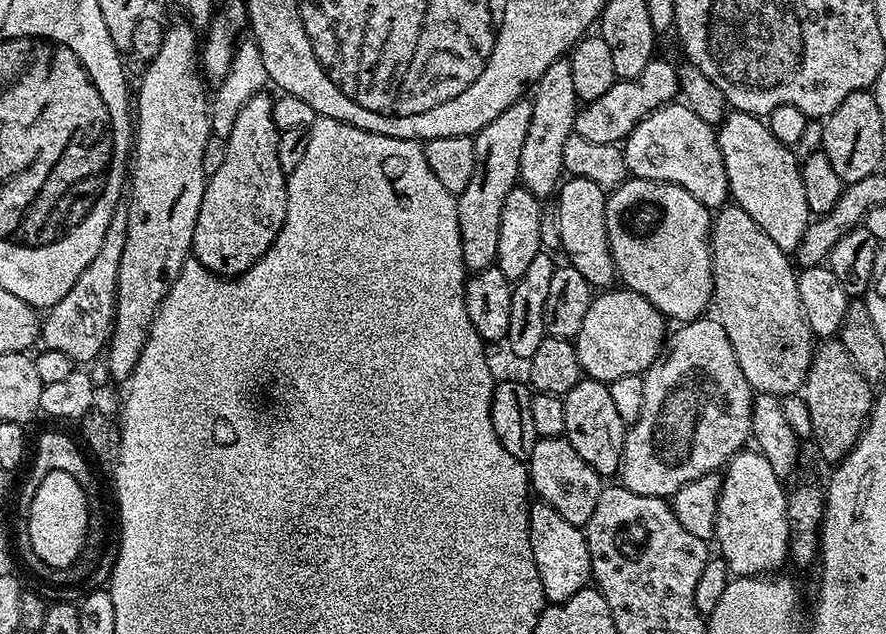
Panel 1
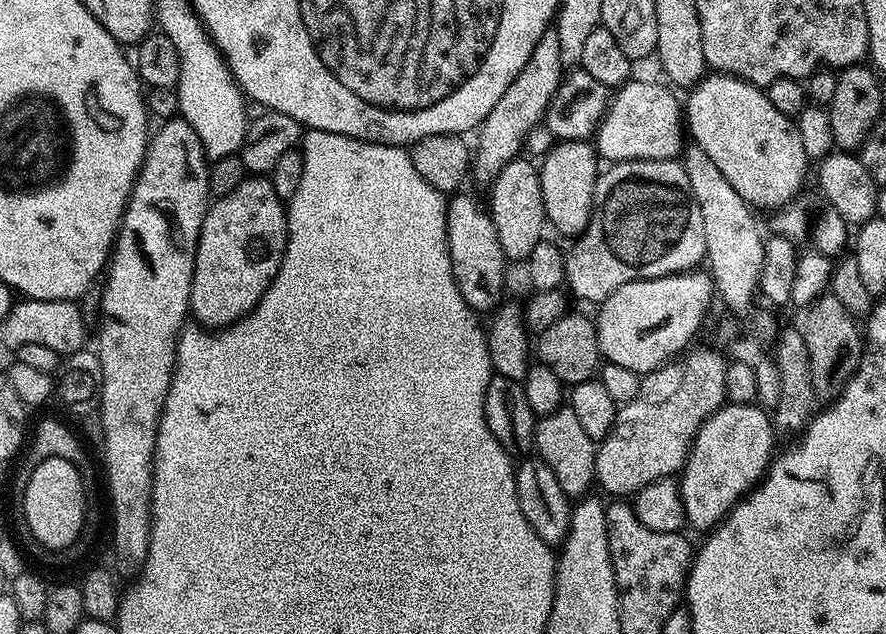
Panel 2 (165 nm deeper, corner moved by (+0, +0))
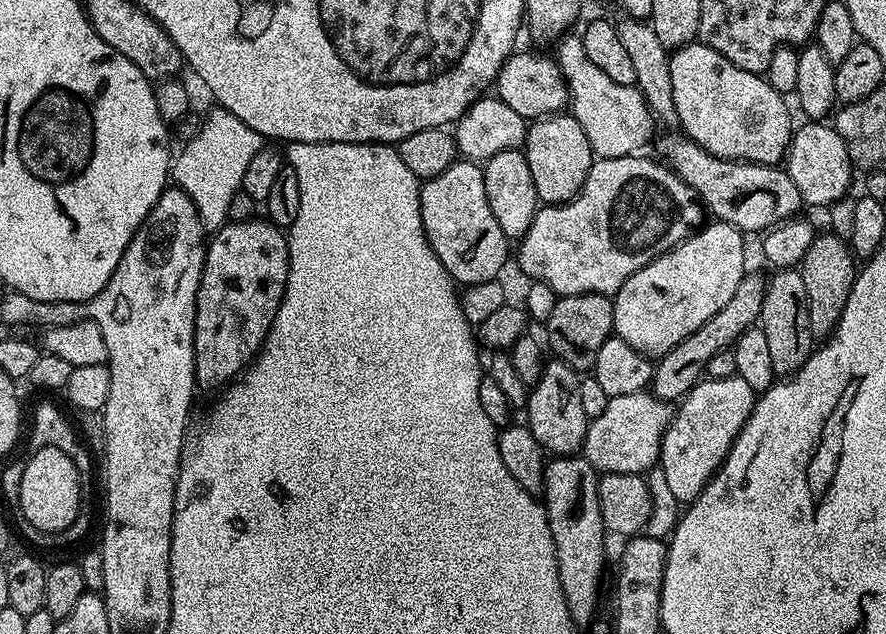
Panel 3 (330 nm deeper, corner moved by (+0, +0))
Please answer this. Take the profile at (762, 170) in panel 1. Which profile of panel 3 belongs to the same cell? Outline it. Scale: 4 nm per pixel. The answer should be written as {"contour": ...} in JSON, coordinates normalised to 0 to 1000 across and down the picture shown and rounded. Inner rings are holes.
{"contour":[[[782,66],[762,77],[755,87],[756,98],[756,131],[761,134],[761,167],[763,178],[767,188],[766,200],[770,203],[771,213],[783,222],[788,230],[792,230],[801,243],[806,243],[813,252],[841,252],[843,259],[875,259],[879,260],[881,254],[889,244],[889,227],[894,221],[896,207],[896,194],[894,196],[894,183],[889,178],[889,164],[886,153],[878,142],[874,142],[874,136],[869,136],[866,125],[857,114],[848,114],[847,110],[837,110],[833,104],[828,104],[828,98],[824,98],[819,91],[815,91],[815,85],[810,85],[810,79],[806,79],[801,73]]]}

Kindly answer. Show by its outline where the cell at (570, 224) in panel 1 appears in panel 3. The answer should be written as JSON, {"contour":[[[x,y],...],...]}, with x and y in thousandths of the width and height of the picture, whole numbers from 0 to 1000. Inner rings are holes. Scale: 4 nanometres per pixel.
{"contour":[[[629,180],[599,191],[595,197],[589,238],[603,281],[603,300],[607,300],[607,312],[614,325],[640,322],[647,315],[657,300],[670,251],[661,205],[657,205],[657,199],[652,199],[643,180]]]}

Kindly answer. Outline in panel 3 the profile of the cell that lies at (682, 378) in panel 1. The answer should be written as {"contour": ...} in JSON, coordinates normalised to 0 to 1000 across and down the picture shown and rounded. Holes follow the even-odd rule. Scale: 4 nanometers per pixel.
{"contour":[[[728,615],[716,621],[702,621],[701,625],[687,625],[684,634],[684,647],[679,653],[667,658],[664,664],[661,691],[657,718],[672,735],[674,746],[685,748],[727,748],[733,740],[742,737],[745,722],[745,705],[749,696],[749,686],[754,677],[754,667],[758,664],[761,644],[753,631],[744,631],[735,617]]]}

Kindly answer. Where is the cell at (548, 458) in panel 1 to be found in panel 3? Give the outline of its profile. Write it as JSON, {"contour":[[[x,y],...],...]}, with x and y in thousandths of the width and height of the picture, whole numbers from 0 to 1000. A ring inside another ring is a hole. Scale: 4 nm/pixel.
{"contour":[[[623,566],[615,573],[612,596],[599,607],[594,639],[594,672],[600,680],[603,691],[607,691],[615,715],[643,719],[658,708],[666,658],[661,647],[657,647],[656,588],[641,576],[640,568]]]}

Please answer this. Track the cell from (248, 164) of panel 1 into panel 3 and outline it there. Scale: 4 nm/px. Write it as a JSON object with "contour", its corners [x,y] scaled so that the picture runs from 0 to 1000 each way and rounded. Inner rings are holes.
{"contour":[[[301,344],[264,349],[238,368],[221,465],[219,571],[227,614],[252,614],[288,569],[325,443],[325,374]]]}

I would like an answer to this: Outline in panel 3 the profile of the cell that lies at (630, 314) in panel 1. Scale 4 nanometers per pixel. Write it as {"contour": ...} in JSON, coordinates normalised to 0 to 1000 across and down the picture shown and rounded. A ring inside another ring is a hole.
{"contour":[[[796,352],[763,391],[747,401],[738,413],[725,420],[725,426],[720,426],[694,461],[690,475],[693,483],[691,522],[702,533],[702,539],[711,539],[716,552],[726,555],[733,565],[747,563],[756,552],[761,552],[765,539],[779,533],[779,527],[783,527],[788,514],[801,508],[801,502],[806,502],[806,495],[810,495],[810,489],[815,489],[815,483],[824,476],[828,457],[833,457],[833,445],[837,445],[837,438],[842,434],[840,423],[842,372],[823,353],[802,352]]]}

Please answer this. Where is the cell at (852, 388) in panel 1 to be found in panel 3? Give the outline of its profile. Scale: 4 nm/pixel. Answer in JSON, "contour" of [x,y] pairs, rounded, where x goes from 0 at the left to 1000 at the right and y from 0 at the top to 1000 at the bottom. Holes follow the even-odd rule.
{"contour":[[[937,363],[927,364],[919,382],[914,382],[914,394],[910,394],[904,407],[901,427],[910,450],[910,489],[914,489],[914,521],[918,532],[938,530],[946,502],[950,502],[955,470],[959,470],[959,457],[966,443],[968,416],[965,413],[967,415],[960,390]]]}

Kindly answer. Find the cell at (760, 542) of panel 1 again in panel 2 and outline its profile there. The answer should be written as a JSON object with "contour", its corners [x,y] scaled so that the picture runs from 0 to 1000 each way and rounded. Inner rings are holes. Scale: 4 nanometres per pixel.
{"contour":[[[818,634],[805,656],[797,659],[797,666],[781,694],[777,727],[772,730],[765,751],[767,784],[772,787],[772,817],[778,834],[787,833],[790,842],[795,842],[807,833],[825,808],[828,797],[839,789],[861,757],[874,718],[871,688],[874,689],[874,677],[868,651],[852,634],[848,637]]]}

